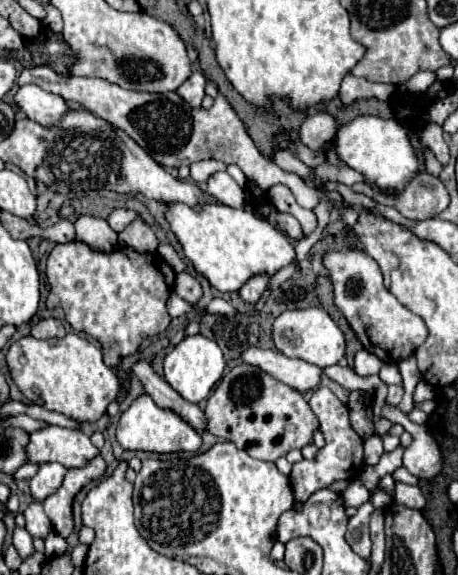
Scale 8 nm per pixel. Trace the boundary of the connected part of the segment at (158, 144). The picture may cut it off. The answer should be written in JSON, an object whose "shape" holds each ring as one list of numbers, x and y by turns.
{"shape":[[36,66,30,70,22,70,18,76,18,84,36,84,46,92,60,94,64,100,84,106,90,112,98,114,100,118,106,118,116,128,122,128,134,138,158,164,162,166,190,166,192,162,214,158,222,160,224,164,238,164,240,170,248,176,248,180,254,180,262,190,270,190,276,184,284,184,292,190,298,204,302,208,314,210,320,202,326,200,326,192,320,188,308,186,302,178,298,178,292,172,284,172,278,168,272,160,266,160,258,148,254,146,252,138,248,136,242,120,232,114,232,108,228,100,218,94,212,108,194,108,184,98,180,98,176,92,168,94,138,94,130,90,122,90,116,84,110,84,100,78,78,78,78,76,60,76,48,66]]}

